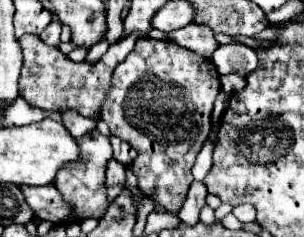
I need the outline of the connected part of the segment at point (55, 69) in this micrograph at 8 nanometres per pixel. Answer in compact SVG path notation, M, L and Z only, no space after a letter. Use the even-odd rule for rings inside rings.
M22 36L18 40L24 54L24 66L20 74L20 96L28 104L34 104L36 108L42 108L42 110L64 112L64 110L74 108L82 116L96 116L110 90L112 72L116 64L120 64L128 56L128 52L134 48L138 38L140 36L122 36L116 44L112 44L106 50L106 54L98 62L76 64L68 60L58 48L46 46L38 36Z

